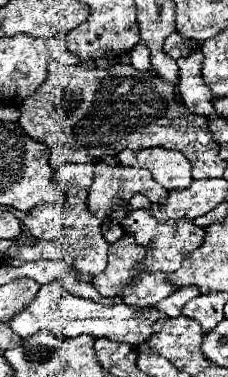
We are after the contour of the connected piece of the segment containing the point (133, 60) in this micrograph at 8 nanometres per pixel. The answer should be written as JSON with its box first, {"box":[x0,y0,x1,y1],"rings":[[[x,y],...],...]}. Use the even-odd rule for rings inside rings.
{"box":[130,43,154,75],"rings":[[[140,43],[140,47],[134,47],[134,51],[130,53],[130,65],[138,71],[148,71],[150,75],[154,75],[150,67],[150,51],[144,43]]]}

